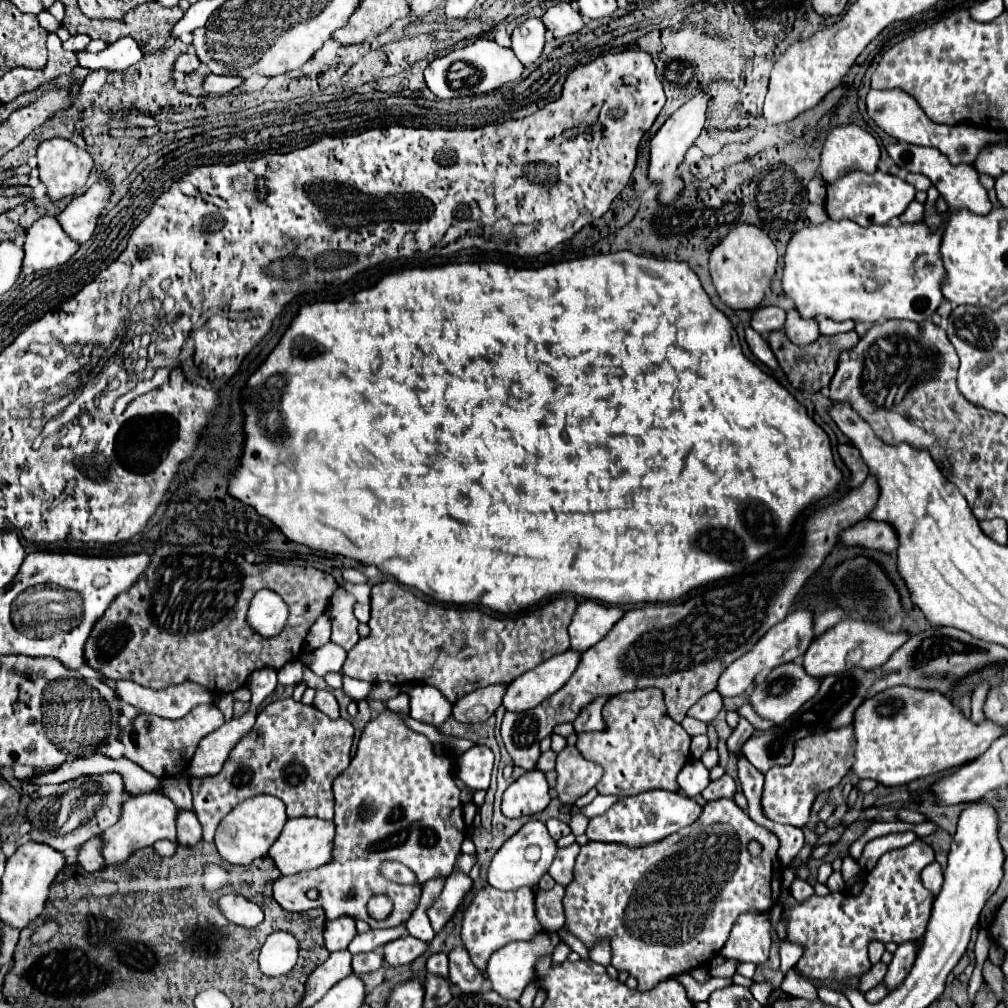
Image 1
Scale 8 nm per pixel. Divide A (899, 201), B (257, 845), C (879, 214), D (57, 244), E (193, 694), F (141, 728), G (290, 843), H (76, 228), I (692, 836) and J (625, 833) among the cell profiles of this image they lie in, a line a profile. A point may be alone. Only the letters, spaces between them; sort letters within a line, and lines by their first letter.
A C
B
D
E
F
G
H
I
J

